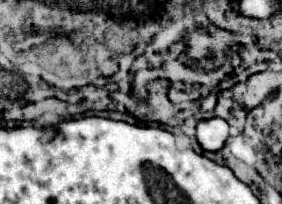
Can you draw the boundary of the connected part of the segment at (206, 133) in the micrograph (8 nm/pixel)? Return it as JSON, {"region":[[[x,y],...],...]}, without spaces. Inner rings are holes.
{"region":[[[223,118],[201,120],[197,124],[197,140],[203,150],[217,152],[223,148],[227,138],[229,138],[229,124]]]}

